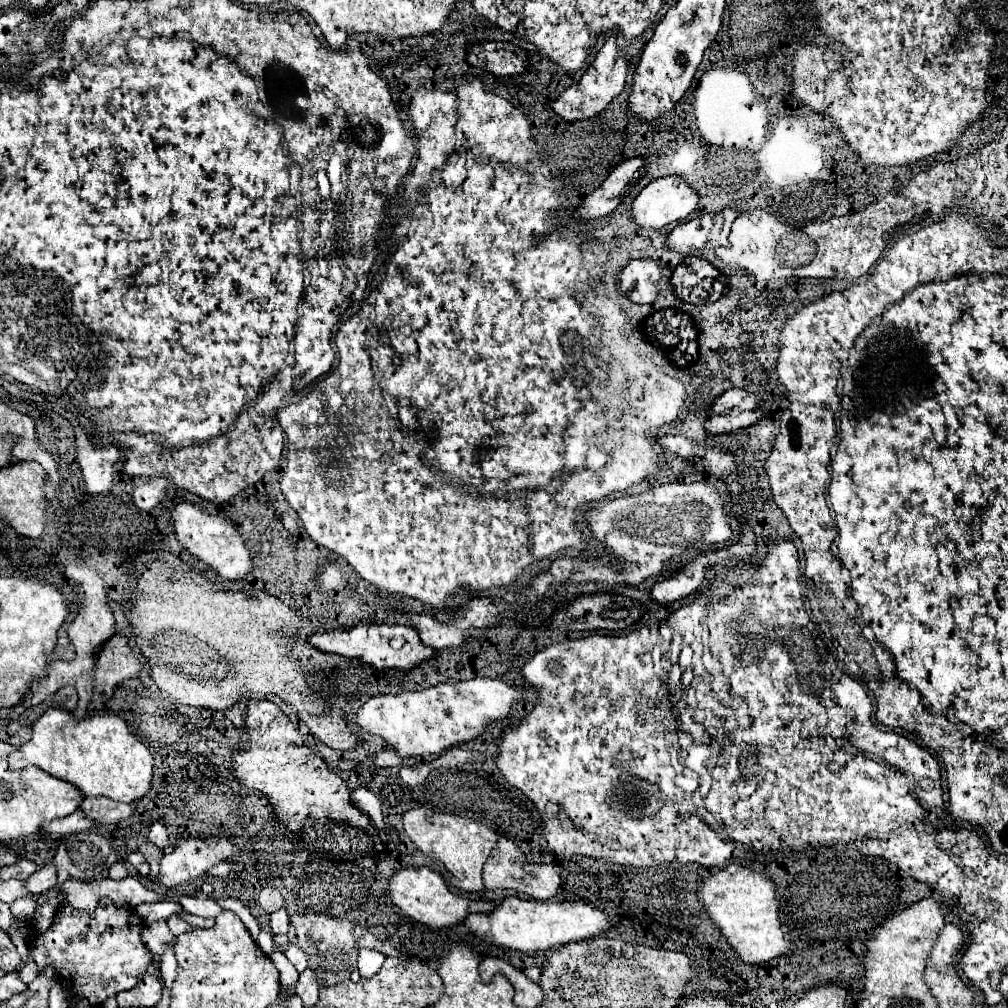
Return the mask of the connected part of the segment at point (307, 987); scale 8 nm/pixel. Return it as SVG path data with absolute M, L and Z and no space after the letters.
M307 968L301 976L299 976L299 984L295 988L297 996L303 998L305 1006L313 1006L317 1002L317 992L319 992L319 984L311 972L311 968Z

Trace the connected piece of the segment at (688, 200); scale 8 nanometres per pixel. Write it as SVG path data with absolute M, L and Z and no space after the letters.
M663 176L647 184L633 202L633 216L639 226L665 228L685 220L699 208L699 194L681 176Z

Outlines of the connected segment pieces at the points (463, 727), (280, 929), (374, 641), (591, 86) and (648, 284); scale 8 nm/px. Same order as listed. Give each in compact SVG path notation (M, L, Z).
M473 678L465 682L439 684L423 692L371 698L359 708L357 726L381 736L401 756L441 754L453 746L475 740L493 722L509 718L513 704L525 702L525 696L525 688L513 688L497 678Z
M285 908L273 912L269 918L271 918L271 930L273 930L273 934L287 934L289 932L290 919Z
M357 624L351 630L335 630L335 632L325 632L325 634L315 634L309 638L309 642L323 650L323 652L333 652L341 654L347 658L359 658L367 664L371 664L377 670L401 670L409 672L417 664L433 658L433 648L425 646L417 634L415 628L411 626L377 626L377 624Z
M609 38L603 48L597 54L597 58L589 64L589 68L585 70L585 74L581 76L581 80L573 86L569 86L555 102L553 102L553 110L563 118L563 120L585 120L595 116L597 112L601 112L615 96L619 96L627 84L627 72L629 72L629 60L615 52L615 54L603 54L609 50L612 44L612 38Z
M631 260L619 276L621 290L639 304L653 304L659 298L661 266L655 260Z

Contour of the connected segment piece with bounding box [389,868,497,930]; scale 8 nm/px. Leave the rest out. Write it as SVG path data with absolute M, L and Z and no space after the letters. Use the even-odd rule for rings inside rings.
M403 868L397 870L395 876L389 882L389 890L393 896L393 904L397 904L407 916L415 918L421 924L427 924L433 930L439 928L451 928L457 924L463 924L469 914L491 914L497 908L497 902L493 900L467 900L457 894L453 894L443 876L429 870L429 868Z

